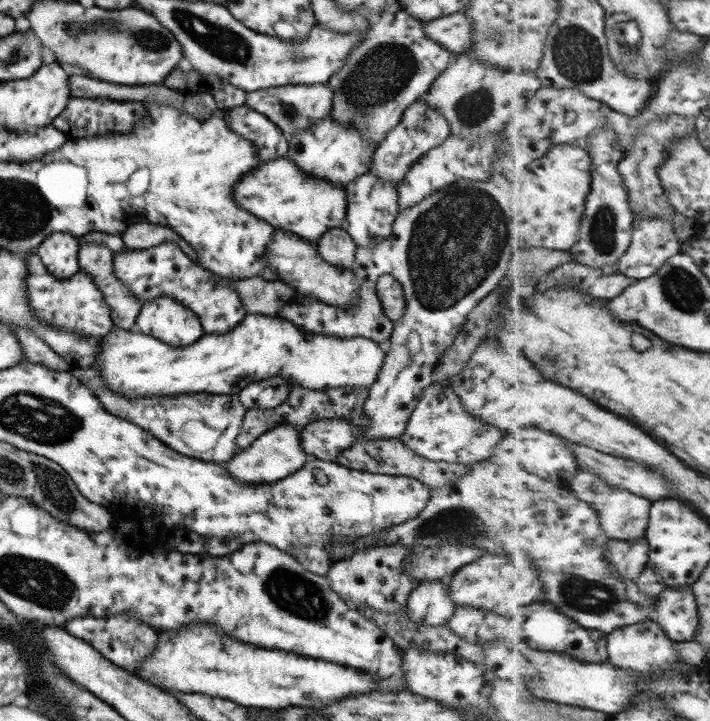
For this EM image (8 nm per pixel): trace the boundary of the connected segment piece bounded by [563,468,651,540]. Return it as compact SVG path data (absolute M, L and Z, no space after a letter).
M580 468L574 479L563 486L577 498L587 501L596 509L602 529L606 532L608 538L639 540L646 536L645 532L651 524L651 500L629 492L627 489L617 488L585 468Z

